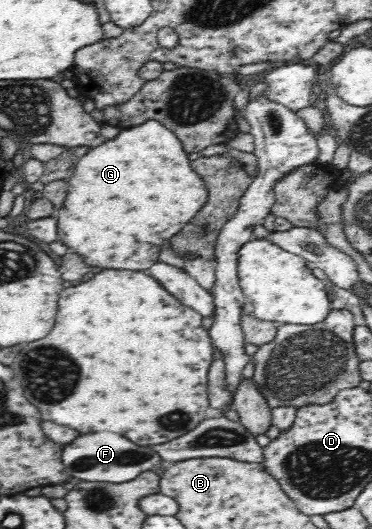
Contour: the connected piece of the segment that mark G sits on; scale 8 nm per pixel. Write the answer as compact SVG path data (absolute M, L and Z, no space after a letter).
M151 119L143 125L123 129L117 139L107 141L80 157L75 173L67 179L69 195L63 207L57 209L59 213L56 211L59 239L91 267L143 271L159 261L161 247L205 207L209 189L204 179L193 171L180 139L159 121Z

